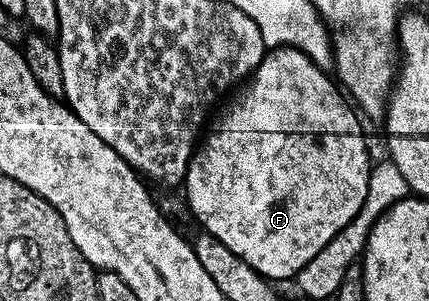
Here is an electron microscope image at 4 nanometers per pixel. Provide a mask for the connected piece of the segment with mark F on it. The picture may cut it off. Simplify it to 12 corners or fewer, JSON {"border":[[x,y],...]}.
{"border":[[304,51],[201,138],[201,228],[274,283],[353,219],[372,158]]}

